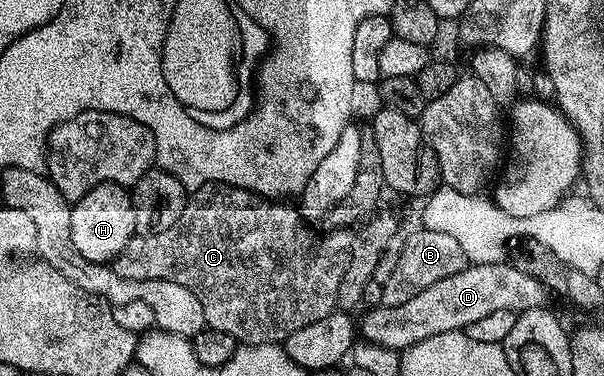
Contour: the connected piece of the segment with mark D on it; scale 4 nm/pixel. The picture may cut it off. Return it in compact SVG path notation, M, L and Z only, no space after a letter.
M509 261L479 266L467 264L463 270L456 272L456 276L436 280L436 284L424 288L424 292L416 292L412 300L404 300L404 304L367 309L362 322L360 318L360 334L363 339L378 342L389 350L405 352L409 346L428 336L453 330L465 331L468 324L492 312L543 309L547 305L546 296L548 289L540 284L540 280L532 280L528 272Z

